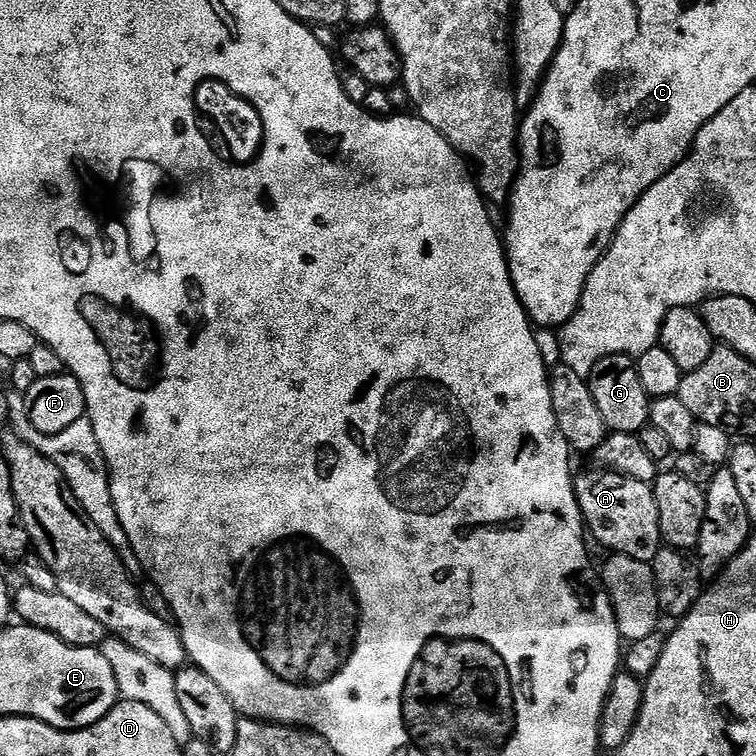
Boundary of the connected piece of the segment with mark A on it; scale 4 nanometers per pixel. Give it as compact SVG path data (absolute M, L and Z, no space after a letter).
M592 470L575 477L576 500L580 503L580 512L584 515L587 531L604 548L609 548L609 553L634 558L643 564L651 564L662 547L660 527L658 526L658 502L652 493L653 485L638 482L629 476L607 470Z

